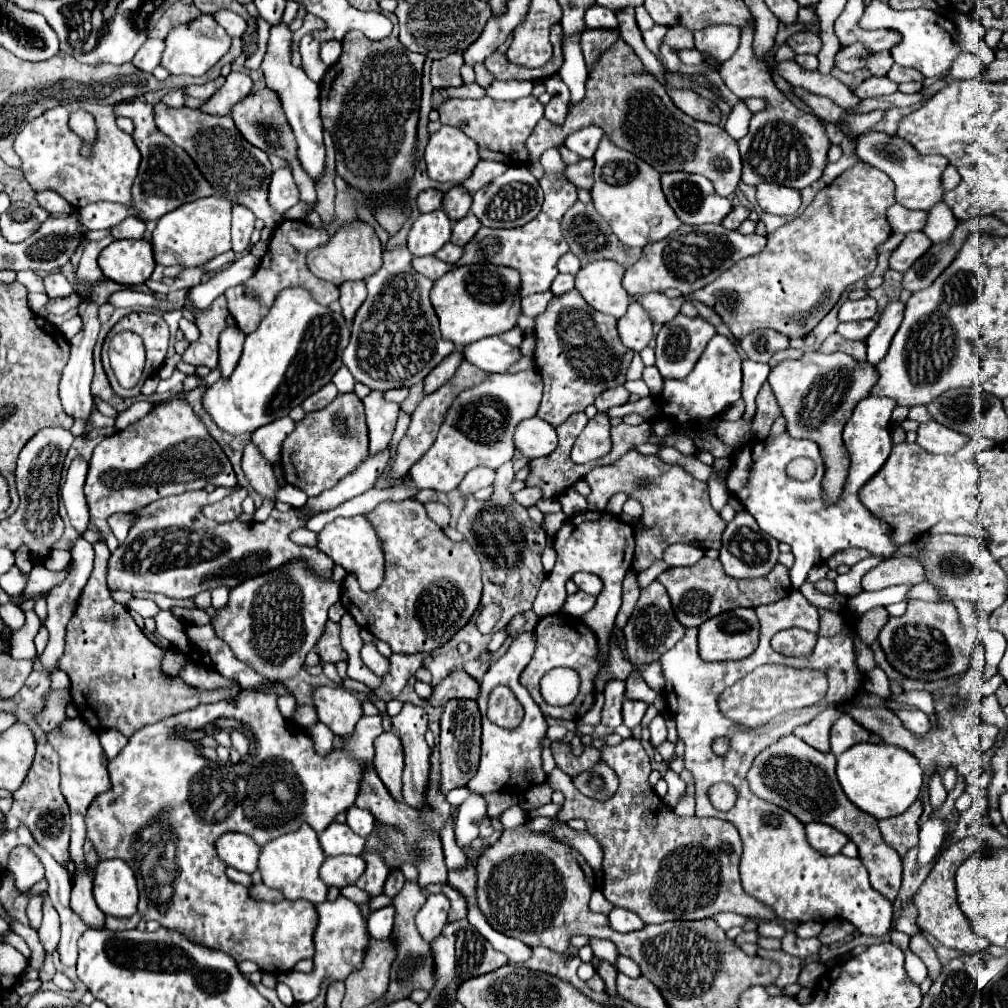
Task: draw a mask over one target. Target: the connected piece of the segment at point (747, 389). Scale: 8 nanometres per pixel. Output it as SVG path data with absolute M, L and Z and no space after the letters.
M746 359L742 363L742 375L744 375L744 385L742 385L742 399L746 401L746 415L754 415L754 399L760 391L760 387L766 383L770 373L770 365L756 363Z

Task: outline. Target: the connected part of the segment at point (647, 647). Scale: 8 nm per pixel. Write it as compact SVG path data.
M652 581L640 593L638 605L636 605L634 613L630 615L630 619L622 631L624 631L624 643L626 643L628 659L634 665L648 665L652 661L658 661L660 655L664 655L664 651L672 649L684 637L686 627L682 623L678 623L674 609L672 609L672 603L670 603L670 597L668 597L668 591L658 581Z

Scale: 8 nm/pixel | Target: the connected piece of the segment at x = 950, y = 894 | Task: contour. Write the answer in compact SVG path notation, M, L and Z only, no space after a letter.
M964 837L962 841L956 841L952 845L948 845L934 861L934 867L930 871L930 875L926 877L926 881L922 883L920 891L914 897L914 903L918 907L918 927L924 933L930 933L938 943L942 943L944 947L962 951L962 953L980 953L986 951L990 947L990 943L976 935L968 923L968 917L960 911L958 903L956 903L956 891L954 891L954 873L956 869L970 859L974 853L978 853L982 847L988 847L982 839L978 837Z

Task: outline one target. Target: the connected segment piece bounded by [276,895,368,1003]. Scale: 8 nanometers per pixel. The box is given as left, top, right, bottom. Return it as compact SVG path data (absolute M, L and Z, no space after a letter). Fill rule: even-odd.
M338 895L334 901L324 901L316 905L318 913L318 927L314 931L314 941L316 941L316 955L314 955L314 971L312 973L302 973L302 975L292 975L292 973L279 973L276 975L278 983L286 983L292 993L296 1003L308 1003L320 993L320 983L324 977L330 977L332 981L346 979L346 975L362 965L362 957L368 947L368 931L366 931L366 921L362 919L360 907L350 901L344 895Z

